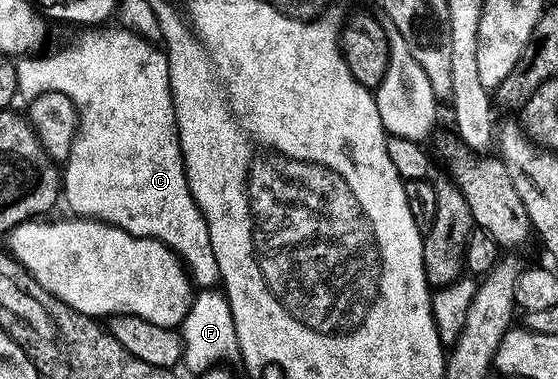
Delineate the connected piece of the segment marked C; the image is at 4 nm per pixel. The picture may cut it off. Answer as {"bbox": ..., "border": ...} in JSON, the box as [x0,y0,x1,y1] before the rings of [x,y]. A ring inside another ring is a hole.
{"bbox":[16,25,219,288],"border":[[[119,25],[110,26],[105,26],[103,29],[85,30],[88,32],[80,36],[75,43],[70,43],[67,47],[62,47],[59,51],[52,52],[51,55],[34,53],[29,57],[19,58],[16,63],[18,68],[18,95],[21,98],[24,97],[23,100],[29,101],[40,97],[40,93],[64,93],[64,97],[71,98],[72,103],[78,107],[76,139],[72,143],[72,153],[66,158],[64,170],[61,172],[61,194],[64,196],[64,203],[70,206],[69,214],[71,216],[110,223],[113,227],[119,227],[128,233],[139,235],[145,239],[159,239],[161,243],[166,244],[182,260],[191,280],[199,288],[213,288],[219,282],[218,266],[216,265],[216,257],[212,253],[212,241],[208,237],[208,225],[204,221],[202,211],[196,205],[196,201],[188,189],[186,170],[182,164],[182,150],[178,144],[178,127],[174,123],[174,106],[172,105],[170,74],[168,73],[168,61],[166,60],[165,50],[161,46],[152,44],[148,40],[142,39],[138,34],[134,34]]]}

